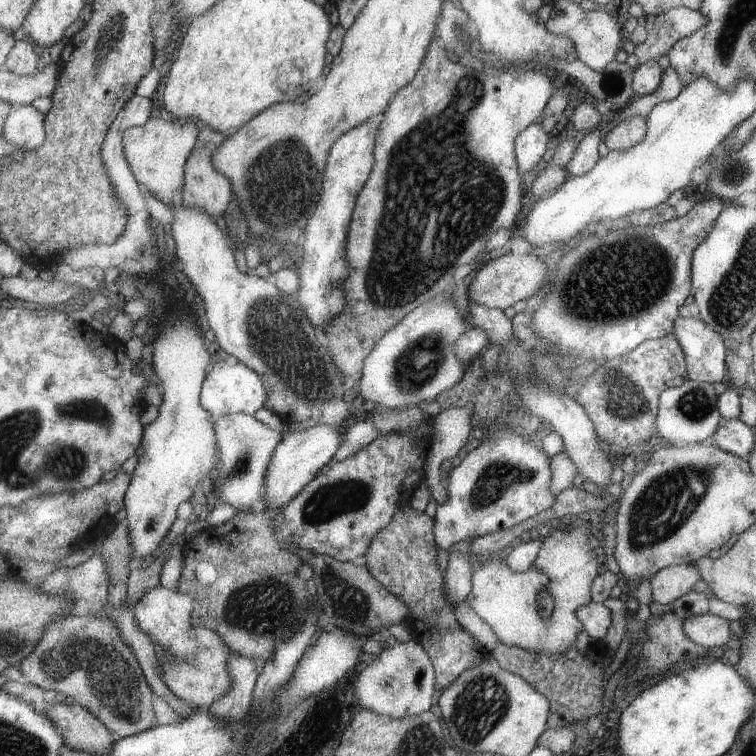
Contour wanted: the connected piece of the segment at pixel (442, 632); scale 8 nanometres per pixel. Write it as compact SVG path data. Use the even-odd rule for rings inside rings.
M405 505L376 533L359 560L383 588L409 607L408 618L403 621L408 623L433 666L435 690L443 692L463 672L485 660L489 653L455 619L455 607L442 591L443 575L435 564L436 548L433 519Z

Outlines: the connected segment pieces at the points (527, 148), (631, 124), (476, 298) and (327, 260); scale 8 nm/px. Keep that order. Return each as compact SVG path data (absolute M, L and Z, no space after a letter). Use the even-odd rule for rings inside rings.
M535 122L527 124L515 136L515 160L520 175L530 178L530 170L542 158L548 138L541 124Z
M629 116L619 120L611 130L605 132L602 142L609 151L627 150L645 136L646 119L641 116Z
M507 253L496 259L487 260L479 267L466 289L469 303L485 305L489 308L503 310L512 306L517 300L533 300L535 292L547 280L547 264L539 260L532 253L522 254Z
M359 124L351 128L327 152L324 167L324 182L320 192L320 199L314 208L314 214L306 224L303 244L297 249L302 261L298 265L299 286L295 294L297 302L302 306L312 327L317 330L321 339L324 328L345 304L344 292L340 287L342 280L351 268L344 259L346 251L347 231L350 218L354 212L354 204L362 187L369 178L374 158L373 148L377 124Z

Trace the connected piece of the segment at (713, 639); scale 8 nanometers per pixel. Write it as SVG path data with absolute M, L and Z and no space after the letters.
M709 613L693 615L682 620L683 632L693 644L708 650L733 643L729 620Z

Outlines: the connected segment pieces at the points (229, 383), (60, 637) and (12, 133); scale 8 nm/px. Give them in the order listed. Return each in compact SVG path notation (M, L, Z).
M224 360L217 361L207 372L202 388L202 403L211 418L235 413L253 415L265 402L266 389L263 388L261 378L246 365L238 362L230 366Z
M85 613L82 616L65 615L51 619L42 630L31 654L20 662L19 669L25 682L39 686L44 691L54 690L71 696L79 706L94 713L106 725L108 731L116 732L120 737L144 731L155 725L152 690L145 680L138 660L129 646L122 641L116 624L109 618L96 618Z
M14 105L6 120L3 138L29 152L43 144L44 136L44 114L31 105Z

